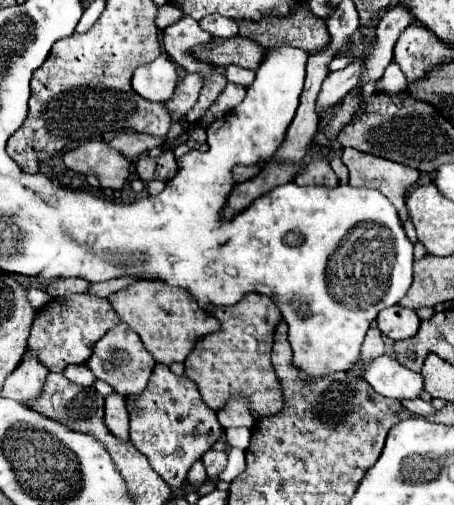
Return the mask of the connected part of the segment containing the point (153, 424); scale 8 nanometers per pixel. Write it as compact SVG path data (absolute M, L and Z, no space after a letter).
M156 365L154 373L148 381L148 387L138 395L138 397L126 397L126 405L128 405L128 413L130 413L130 443L142 453L146 455L146 459L150 461L152 469L172 487L178 489L182 487L182 483L186 481L186 473L188 469L220 439L222 435L222 425L218 423L218 415L216 411L212 411L200 397L198 387L194 385L194 381L190 381L186 375L176 377L166 365Z

